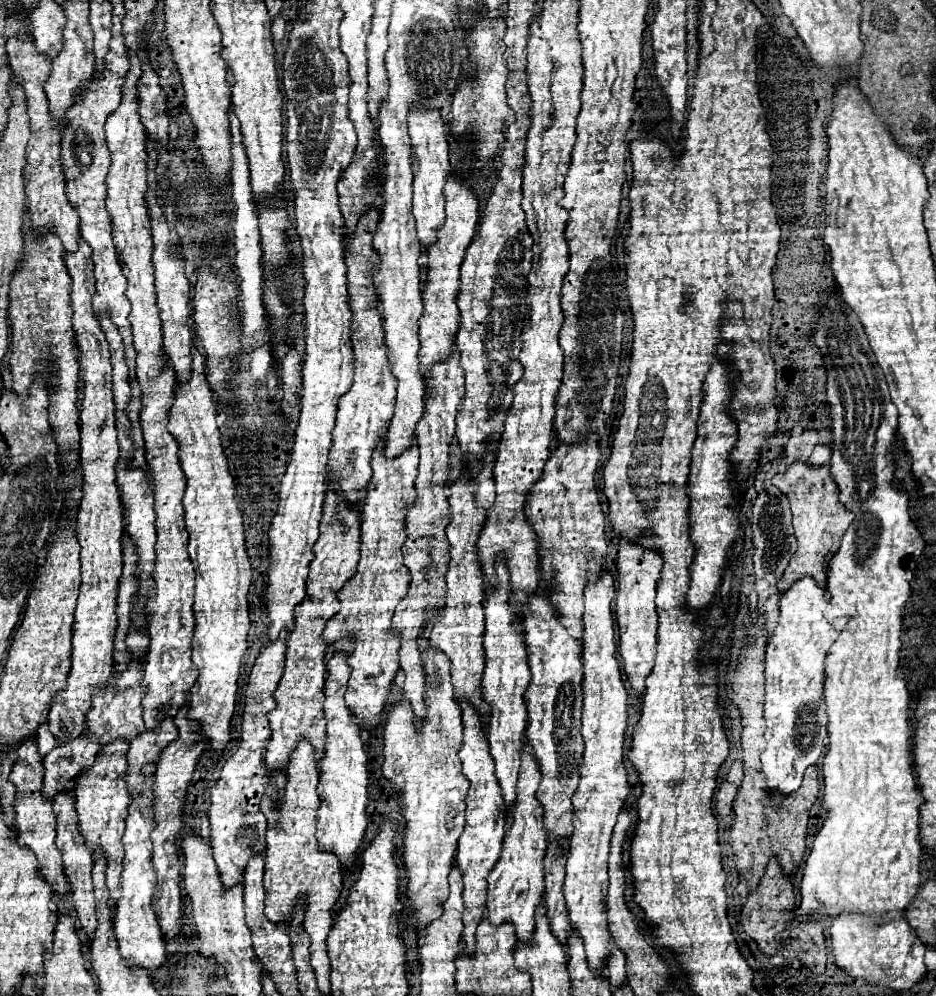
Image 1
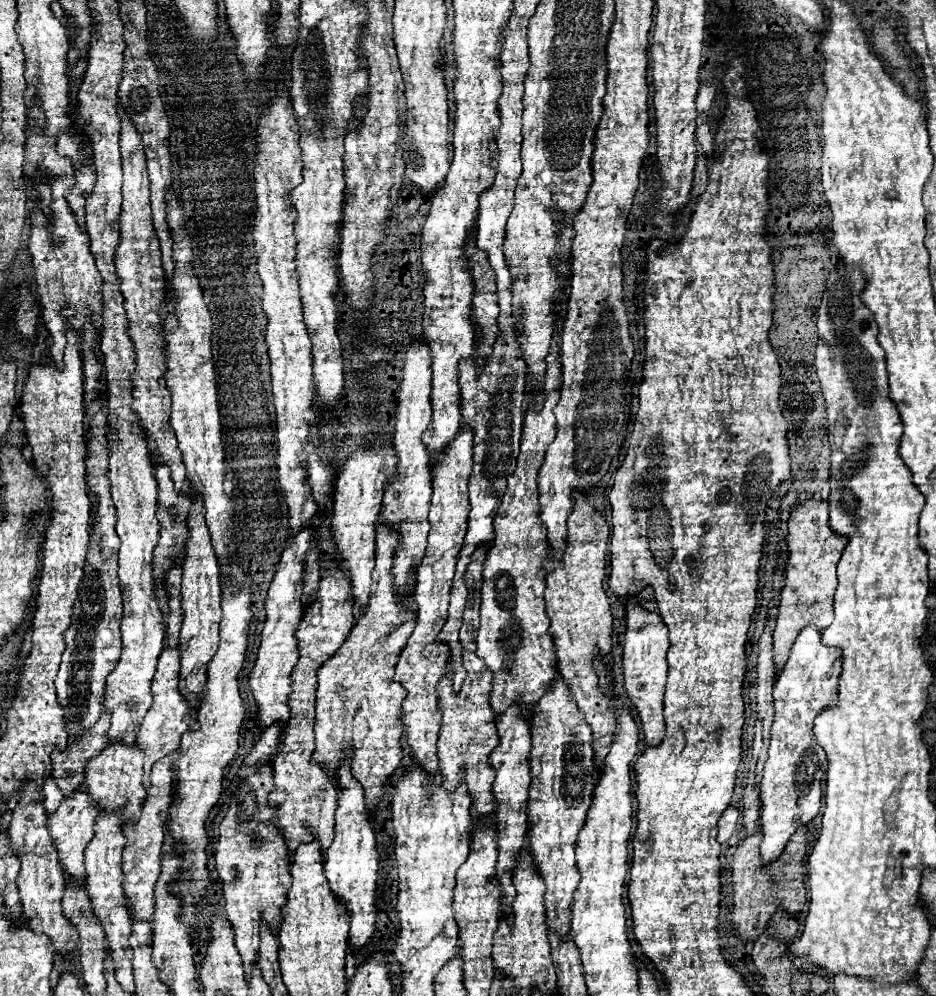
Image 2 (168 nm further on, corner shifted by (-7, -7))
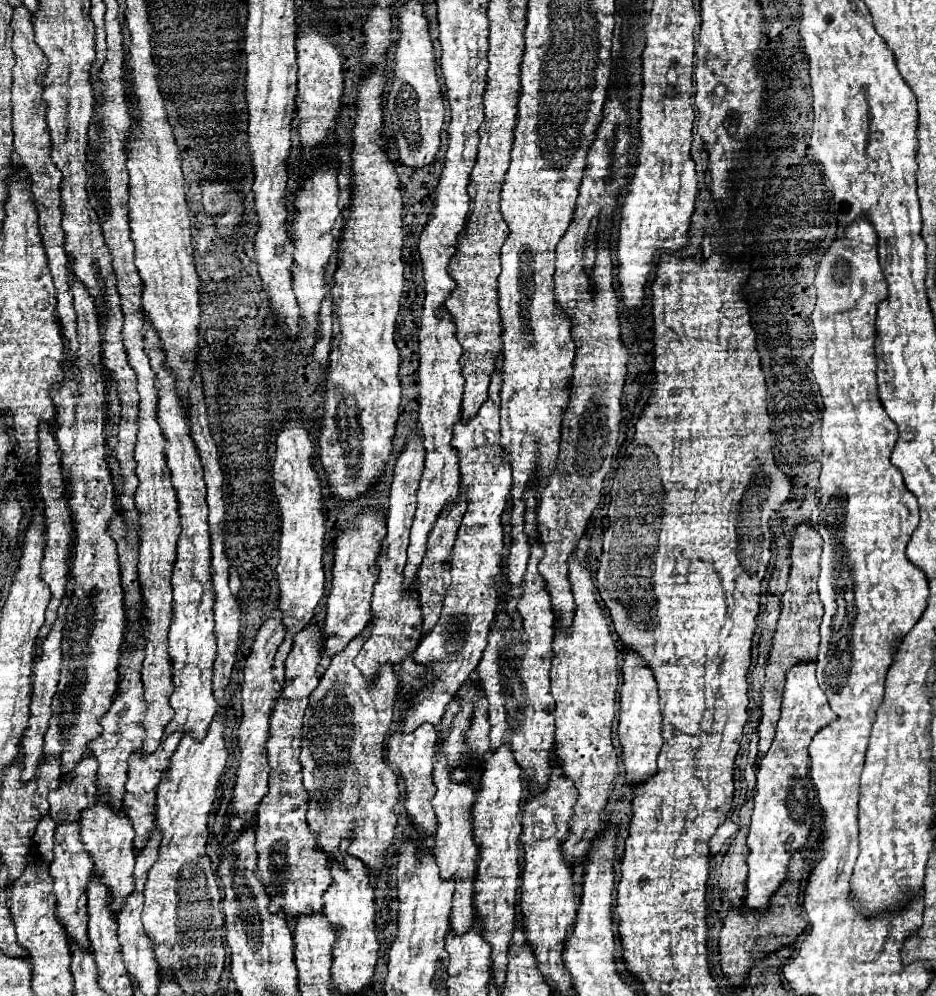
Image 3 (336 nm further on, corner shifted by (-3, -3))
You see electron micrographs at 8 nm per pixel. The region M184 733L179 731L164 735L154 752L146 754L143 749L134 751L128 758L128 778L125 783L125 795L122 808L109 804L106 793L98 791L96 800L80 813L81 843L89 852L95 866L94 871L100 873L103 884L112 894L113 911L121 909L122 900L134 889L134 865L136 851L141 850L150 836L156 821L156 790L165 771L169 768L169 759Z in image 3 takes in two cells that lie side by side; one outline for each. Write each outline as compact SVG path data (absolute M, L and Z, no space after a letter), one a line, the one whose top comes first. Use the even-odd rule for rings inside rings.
M179 731L172 732L171 734L164 735L160 740L159 746L157 746L154 752L146 754L143 749L134 751L128 758L128 778L125 783L125 795L122 805L128 811L129 819L131 819L131 825L135 831L134 839L134 851L139 851L145 846L147 837L150 836L150 831L153 830L154 823L156 821L155 809L156 809L156 790L165 771L169 768L169 759L184 733Z
M98 791L96 800L80 813L81 843L89 852L95 866L94 871L100 873L103 884L112 894L113 911L121 909L122 900L134 889L135 831L131 825L128 811L125 807L115 808L109 804L106 793Z

